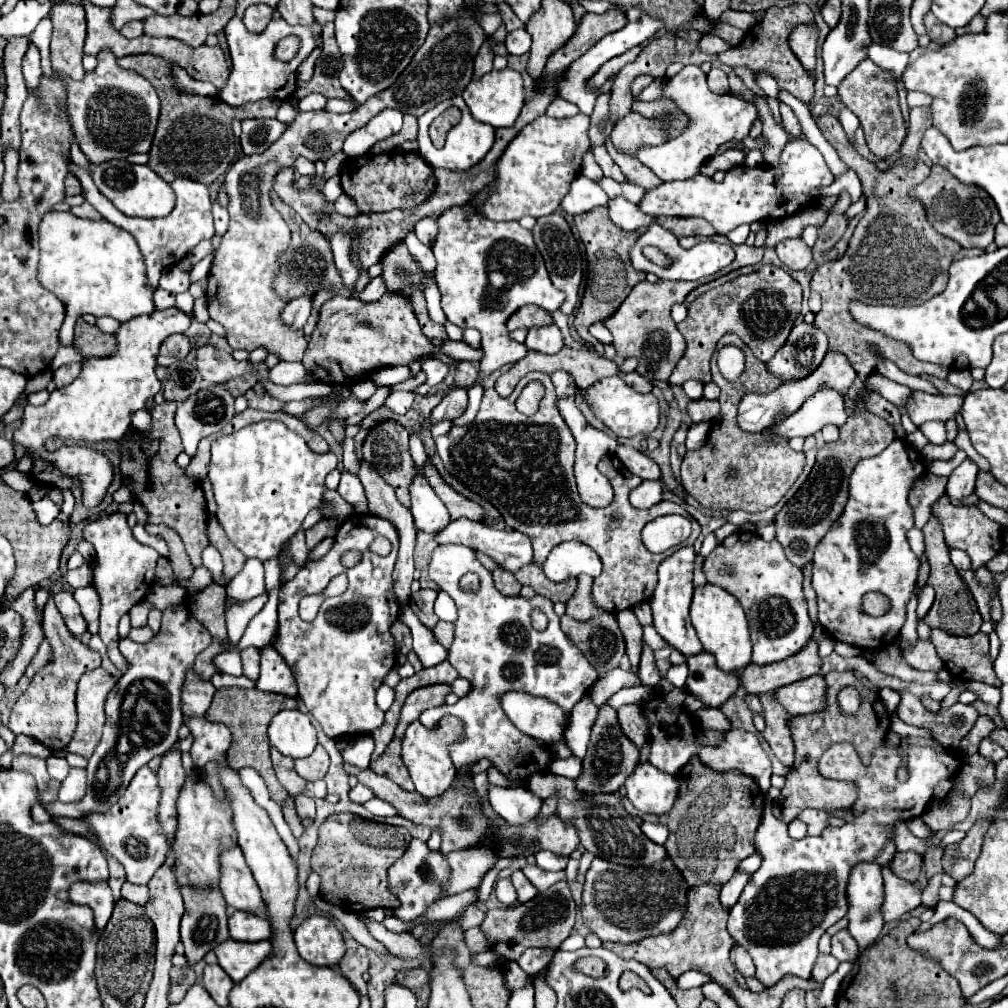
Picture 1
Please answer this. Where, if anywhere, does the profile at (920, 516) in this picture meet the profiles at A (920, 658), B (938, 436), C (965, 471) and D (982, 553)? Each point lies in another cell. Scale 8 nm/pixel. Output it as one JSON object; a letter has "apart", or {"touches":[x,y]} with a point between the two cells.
{"A":"apart","B":"apart","C":{"touches":[946,485]},"D":{"touches":[934,502]}}

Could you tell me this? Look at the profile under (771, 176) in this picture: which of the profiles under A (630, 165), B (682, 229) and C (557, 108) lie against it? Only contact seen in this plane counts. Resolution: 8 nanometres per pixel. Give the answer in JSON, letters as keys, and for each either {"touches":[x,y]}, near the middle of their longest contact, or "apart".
{"A":{"touches":[654,186]},"B":{"touches":[670,216]},"C":"apart"}

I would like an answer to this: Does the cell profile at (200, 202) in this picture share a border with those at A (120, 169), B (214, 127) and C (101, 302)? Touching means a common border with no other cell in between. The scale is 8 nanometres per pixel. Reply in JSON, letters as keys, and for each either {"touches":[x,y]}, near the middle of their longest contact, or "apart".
{"A":{"touches":[131,215]},"B":{"touches":[190,178]},"C":{"touches":[137,246]}}

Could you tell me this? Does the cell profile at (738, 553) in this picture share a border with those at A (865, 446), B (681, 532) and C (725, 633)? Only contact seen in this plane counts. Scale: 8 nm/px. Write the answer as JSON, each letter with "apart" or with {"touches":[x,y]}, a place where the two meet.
{"A":{"touches":[786,554]},"B":"apart","C":{"touches":[742,609]}}

